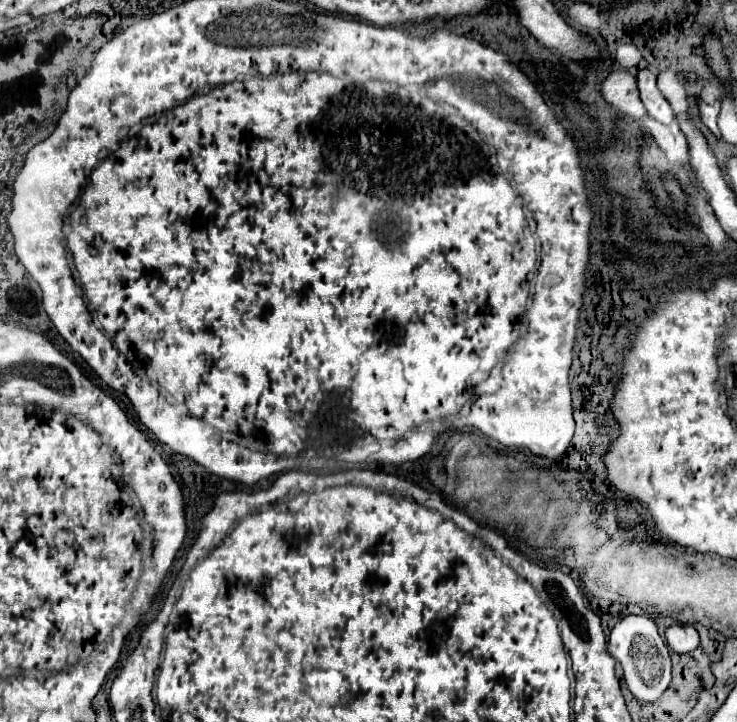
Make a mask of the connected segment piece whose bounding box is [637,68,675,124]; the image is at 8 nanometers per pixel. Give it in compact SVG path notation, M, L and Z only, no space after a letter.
M643 68L637 74L637 82L639 82L639 92L641 92L641 102L645 104L647 114L661 124L671 124L675 116L667 98L659 92L655 84L655 74L649 68Z

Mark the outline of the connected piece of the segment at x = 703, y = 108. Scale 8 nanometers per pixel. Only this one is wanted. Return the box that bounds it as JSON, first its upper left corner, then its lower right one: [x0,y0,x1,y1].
[699,102,721,138]

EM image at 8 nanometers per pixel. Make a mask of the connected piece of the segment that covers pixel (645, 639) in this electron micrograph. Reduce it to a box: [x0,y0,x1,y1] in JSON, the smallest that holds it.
[609,616,671,702]

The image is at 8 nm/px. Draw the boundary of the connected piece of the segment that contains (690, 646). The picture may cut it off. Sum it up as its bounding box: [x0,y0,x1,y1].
[665,624,699,654]

